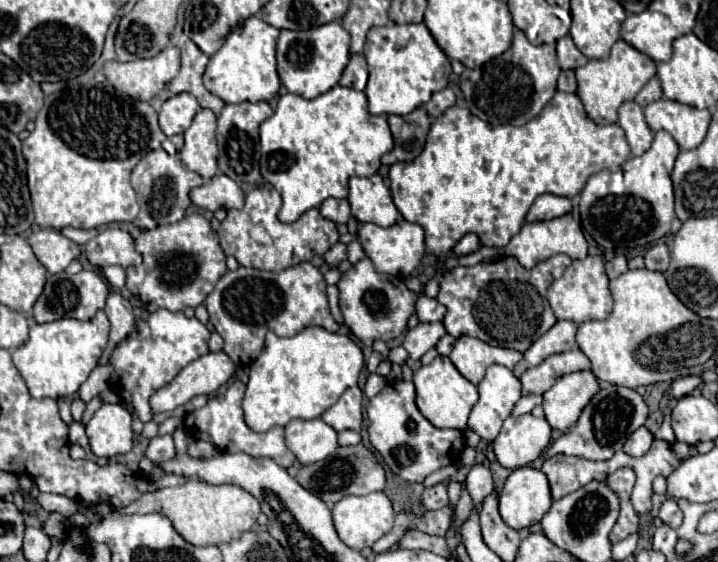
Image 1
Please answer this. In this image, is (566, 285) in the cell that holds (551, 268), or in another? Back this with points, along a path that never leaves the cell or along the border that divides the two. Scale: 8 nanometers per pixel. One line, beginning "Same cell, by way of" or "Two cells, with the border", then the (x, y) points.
Two cells, with the border (559, 320), (550, 307), (547, 292), (550, 285), (564, 274), (564, 271), (572, 264), (573, 260)

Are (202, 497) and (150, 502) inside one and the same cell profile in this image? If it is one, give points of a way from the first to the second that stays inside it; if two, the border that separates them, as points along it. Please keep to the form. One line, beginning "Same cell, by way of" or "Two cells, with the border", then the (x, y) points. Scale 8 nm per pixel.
Same cell, by way of (169, 502)

